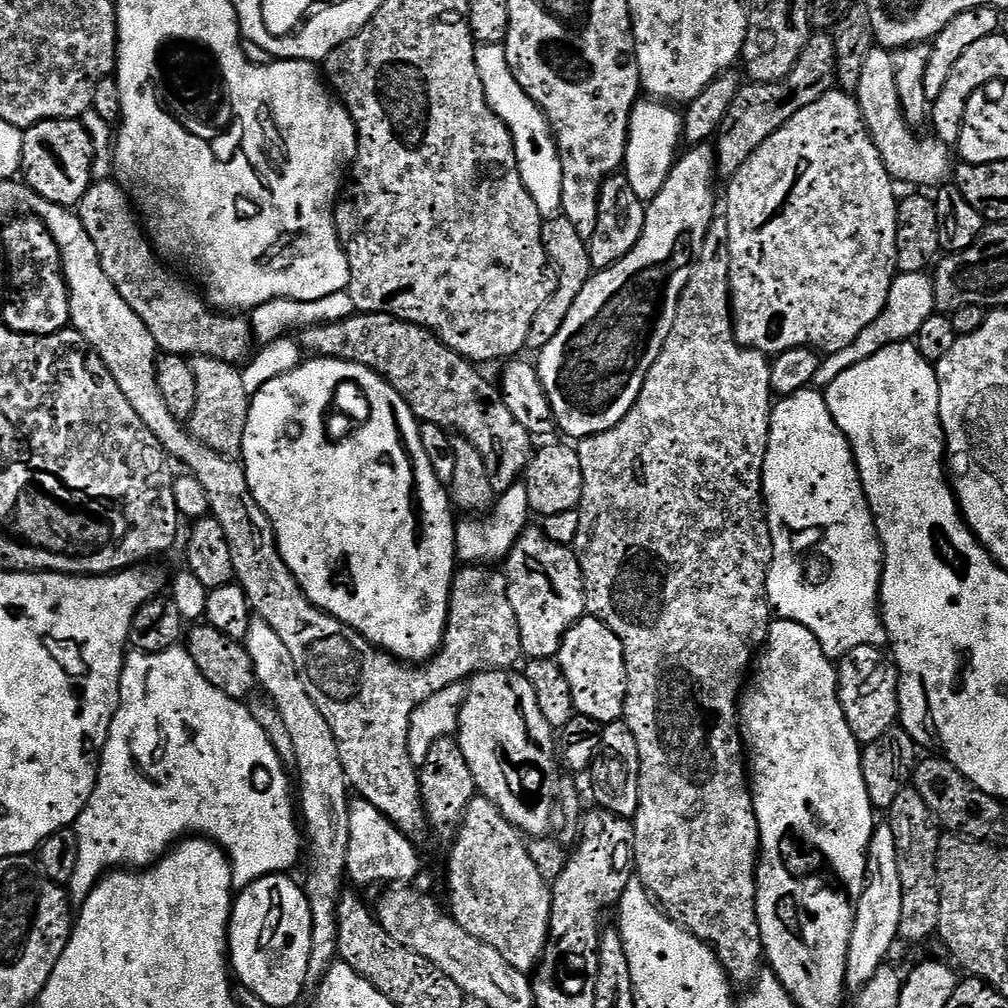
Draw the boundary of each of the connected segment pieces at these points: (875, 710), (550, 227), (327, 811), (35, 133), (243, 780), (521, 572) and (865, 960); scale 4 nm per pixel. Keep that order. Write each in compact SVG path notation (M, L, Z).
M867 644L850 650L838 661L838 687L840 705L846 714L846 722L860 745L874 742L874 738L882 738L886 730L897 727L900 718L900 673L883 647Z
M563 214L547 217L543 221L542 242L549 261L558 273L558 287L552 297L548 299L547 304L538 310L532 323L527 347L533 348L533 350L544 348L546 342L551 342L554 334L558 334L558 330L562 330L562 322L566 322L566 314L570 314L570 306L574 306L574 298L578 298L584 281L594 272L587 243L580 237L578 230L574 230L574 226L570 226L570 222Z
M253 618L242 643L250 654L256 683L267 696L274 698L274 706L278 706L278 714L282 714L282 722L286 722L286 730L294 741L294 750L298 757L298 766L294 769L295 775L300 775L298 812L306 833L306 852L307 855L308 852L312 855L312 873L309 874L308 881L303 881L302 884L312 911L312 941L306 985L315 990L338 960L336 908L340 905L341 895L346 888L344 880L346 884L350 846L350 785L346 770L342 770L342 758L338 754L334 730L330 730L330 722L322 718L322 710L314 706L314 698L306 694L304 679L300 677L298 666L294 666L294 658L290 658L290 650L286 650L282 638L274 634L274 626L259 618Z
M83 119L43 120L24 132L20 172L23 183L63 208L79 205L90 183L90 160L86 155L88 132Z
M177 646L161 652L129 651L120 679L120 704L116 708L108 731L104 753L100 756L96 785L90 794L88 805L84 807L74 825L78 838L78 866L74 866L74 878L66 885L71 899L76 902L85 900L92 887L113 870L143 870L152 867L181 838L196 837L214 841L232 863L232 886L236 890L249 888L254 881L261 880L264 876L287 873L292 870L288 868L295 866L300 852L302 856L302 828L294 811L294 788L293 785L292 788L288 785L288 776L290 776L289 769L285 768L284 763L278 758L274 746L270 746L270 738L266 738L266 730L262 730L262 726L254 722L247 703L230 698L222 694L222 690L210 686L210 682L202 678L198 666L194 666L194 658L190 658L187 647Z
M528 526L514 547L509 550L506 565L510 606L514 606L514 614L518 618L524 656L528 660L550 660L559 657L564 635L586 612L584 575L575 551L569 545L550 542L550 538L544 536L543 527Z
M888 822L877 823L876 829L872 832L872 841L868 847L868 878L864 885L864 893L860 901L856 903L856 917L854 918L854 930L850 936L850 950L846 960L846 978L844 979L845 989L849 993L857 994L864 989L878 974L878 970L885 967L888 951L892 943L897 942L900 935L899 922L902 919L902 883L898 874L898 846L895 845L895 834Z

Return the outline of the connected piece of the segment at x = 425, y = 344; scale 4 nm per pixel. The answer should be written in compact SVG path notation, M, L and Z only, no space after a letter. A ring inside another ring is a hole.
M362 312L333 324L303 329L298 343L313 357L333 356L335 360L349 360L372 368L398 390L402 404L408 407L405 409L417 420L455 430L466 437L474 450L482 454L486 474L490 474L490 486L497 494L510 490L528 471L534 438L510 414L499 387L493 381L491 384L473 361L447 348L422 326L390 314Z

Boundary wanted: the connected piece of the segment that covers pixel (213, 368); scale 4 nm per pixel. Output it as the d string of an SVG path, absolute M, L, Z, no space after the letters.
M191 357L194 382L198 385L198 406L190 421L190 431L196 440L201 440L215 452L229 458L239 457L242 434L246 430L250 397L242 386L242 371L237 365L227 364L218 358Z

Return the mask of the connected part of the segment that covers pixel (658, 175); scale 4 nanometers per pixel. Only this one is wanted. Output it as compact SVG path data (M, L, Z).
M652 98L637 103L630 118L628 149L624 155L622 168L630 186L634 186L634 194L638 194L640 200L650 202L662 190L673 164L678 159L676 147L681 147L681 144L682 116L675 107Z

